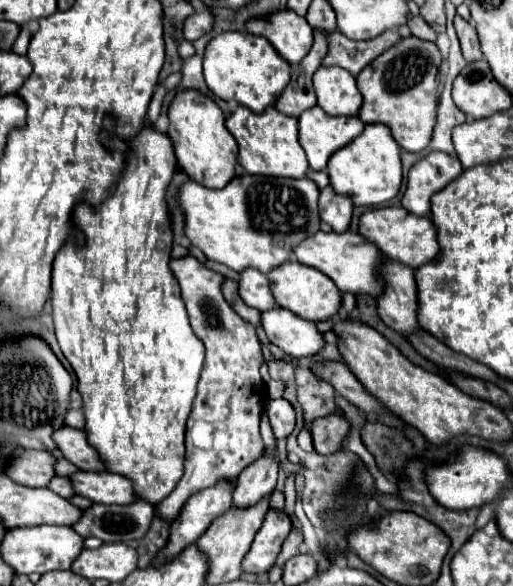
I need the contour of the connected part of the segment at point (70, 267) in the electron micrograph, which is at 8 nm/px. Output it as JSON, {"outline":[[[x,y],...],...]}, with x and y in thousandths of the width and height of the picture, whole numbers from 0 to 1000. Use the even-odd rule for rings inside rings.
{"outline":[[[281,213],[253,244],[250,285],[222,329],[191,357],[164,346],[144,360],[144,384],[168,401],[168,418],[152,422],[144,408],[133,408],[101,459],[109,578],[152,643],[168,749],[191,770],[203,800],[253,817],[261,845],[296,862],[327,848],[355,817],[359,732],[398,619],[398,589],[370,558],[347,483],[327,459],[335,391],[320,329],[339,292],[335,241],[327,230]]]}

